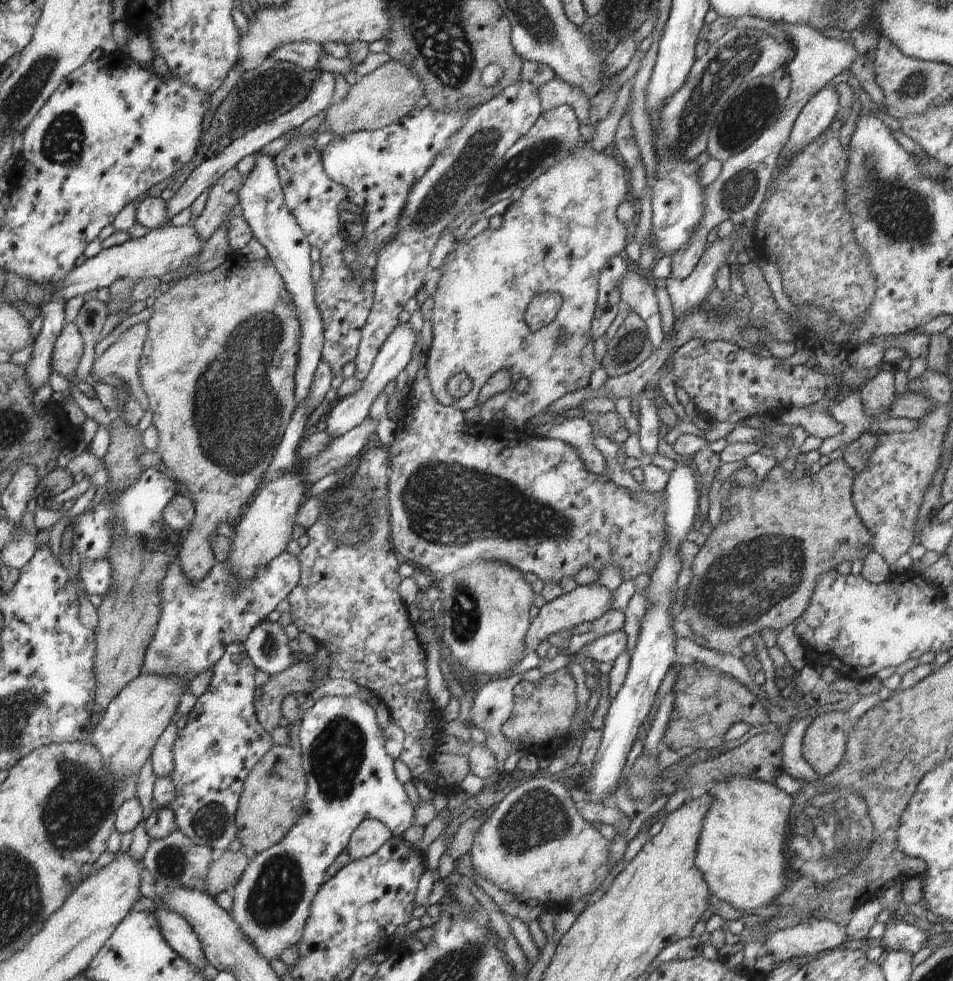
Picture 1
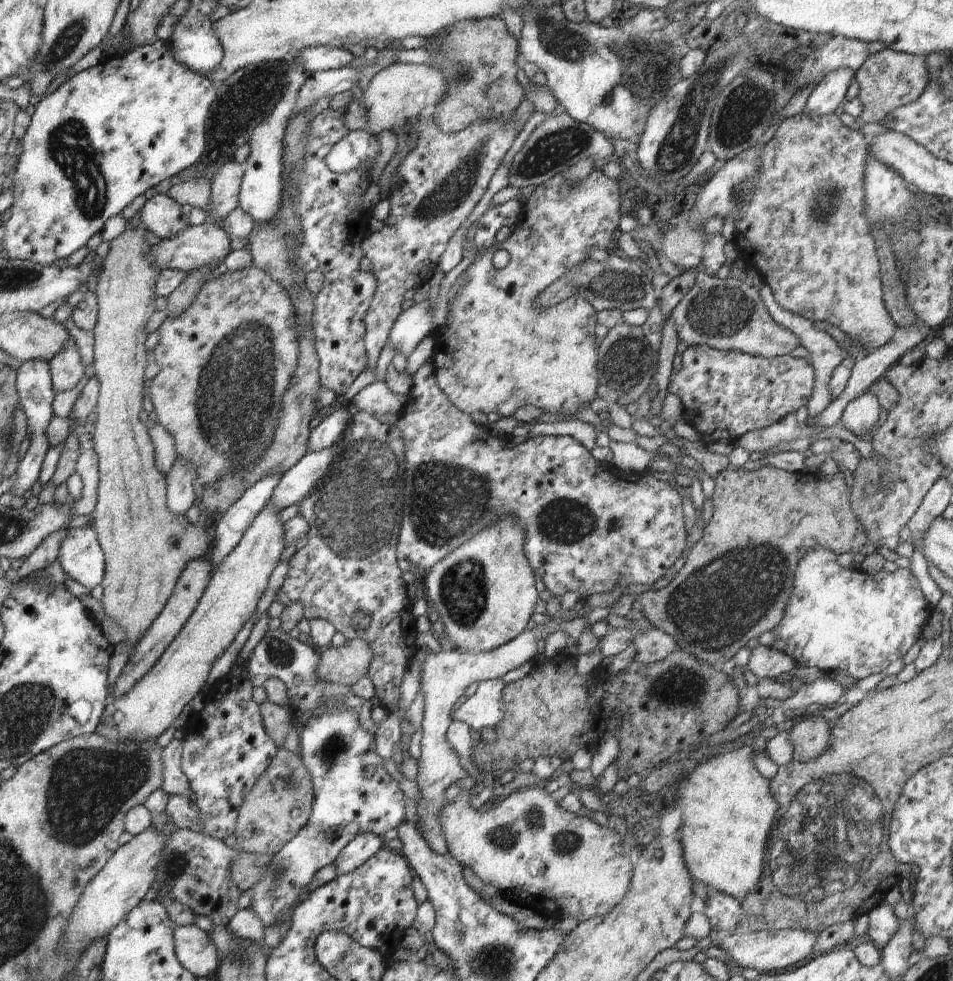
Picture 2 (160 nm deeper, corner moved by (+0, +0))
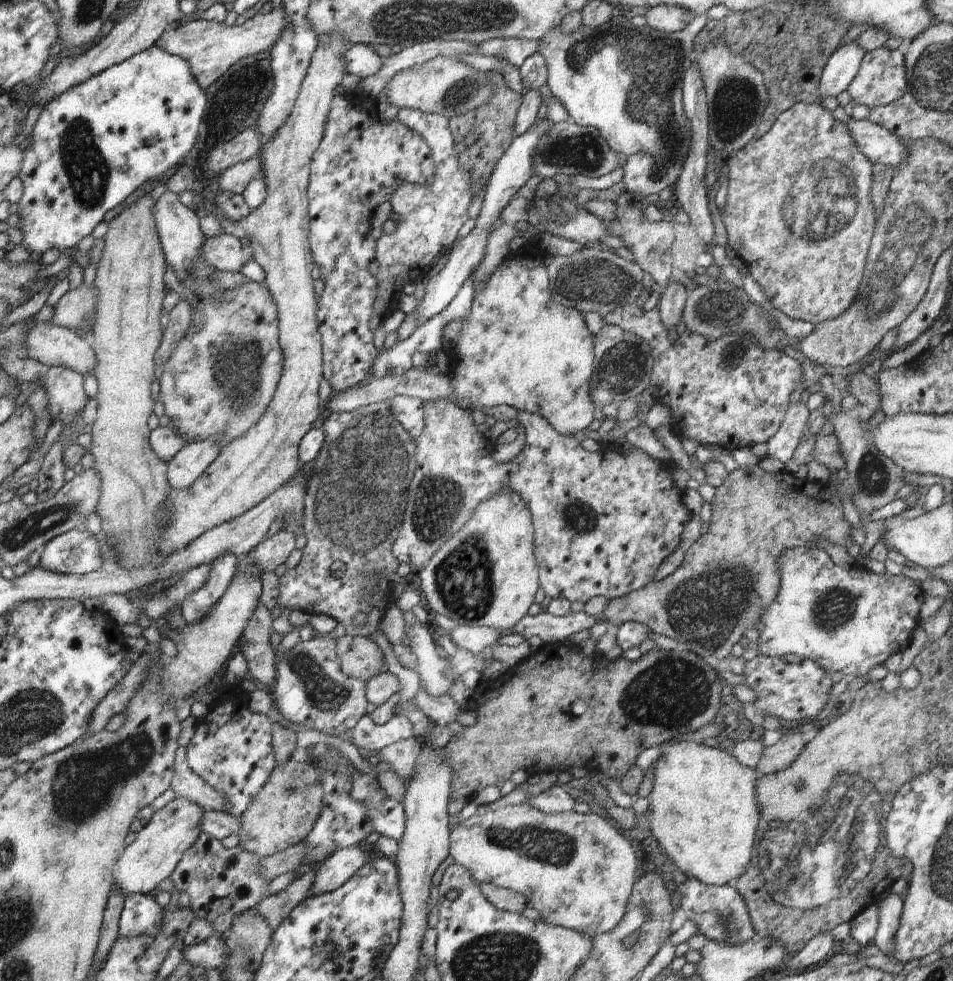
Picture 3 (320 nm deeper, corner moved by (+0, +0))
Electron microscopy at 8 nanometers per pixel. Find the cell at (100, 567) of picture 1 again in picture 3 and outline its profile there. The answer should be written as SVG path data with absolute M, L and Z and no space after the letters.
M85 528L72 529L47 542L37 567L63 575L85 575L97 571L103 560L98 537Z

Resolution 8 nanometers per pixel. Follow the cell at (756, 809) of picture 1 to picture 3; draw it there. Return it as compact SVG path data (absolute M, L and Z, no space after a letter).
M681 741L674 744L662 743L662 754L652 763L653 782L652 790L649 793L649 810L650 816L645 821L645 827L652 832L653 840L656 840L662 847L662 850L667 854L667 857L672 860L676 867L688 877L694 877L709 885L728 885L735 878L738 878L749 865L751 854L753 852L754 836L757 835L757 824L759 823L759 806L755 799L755 784L760 776L756 769L751 769L742 766L734 756L728 751L708 747L704 743L695 743L694 741Z

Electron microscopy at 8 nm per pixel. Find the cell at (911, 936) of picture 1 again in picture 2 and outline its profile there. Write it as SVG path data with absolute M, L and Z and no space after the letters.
M886 902L876 905L867 912L867 915L869 920L867 934L874 944L882 949L899 927L900 919L894 915L892 906Z

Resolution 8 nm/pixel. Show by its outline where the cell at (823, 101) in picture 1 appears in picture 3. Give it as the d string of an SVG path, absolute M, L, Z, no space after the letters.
M856 39L839 46L823 67L819 84L821 98L823 96L836 97L840 92L847 90L858 74L865 54L866 52L856 42Z

